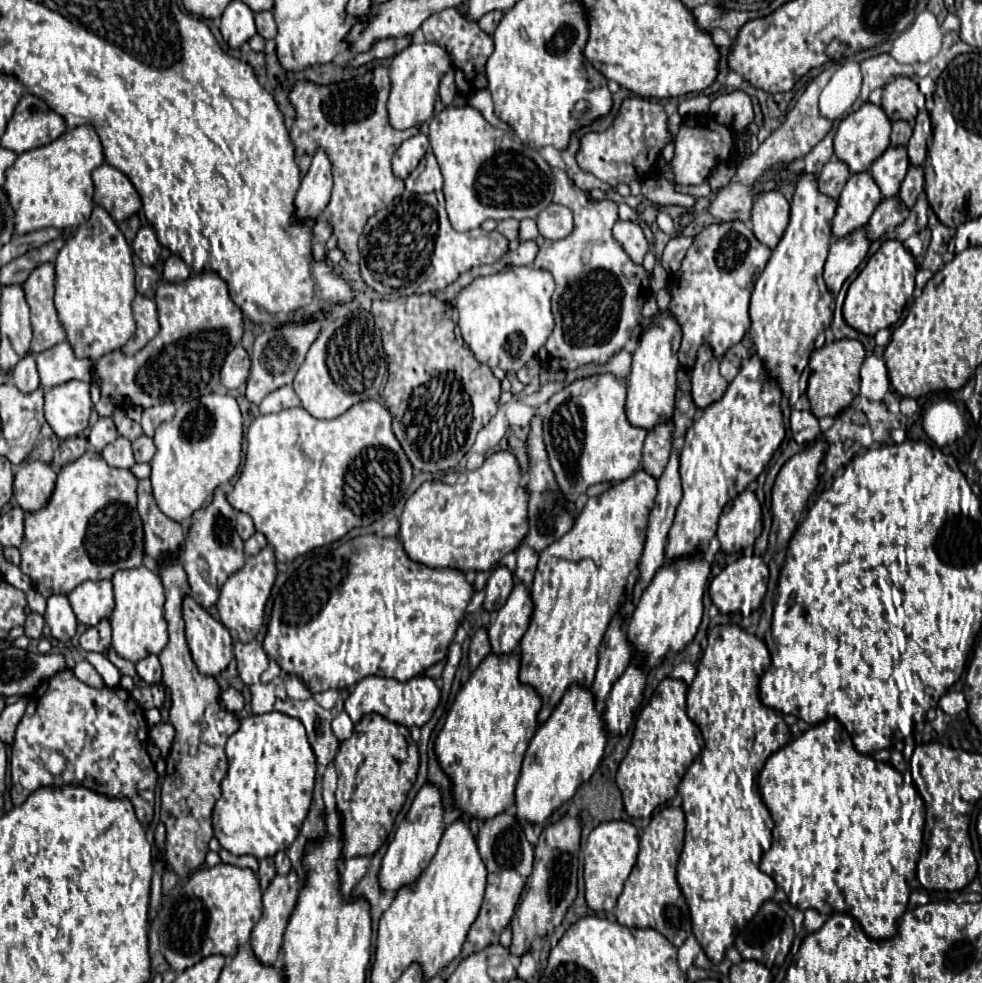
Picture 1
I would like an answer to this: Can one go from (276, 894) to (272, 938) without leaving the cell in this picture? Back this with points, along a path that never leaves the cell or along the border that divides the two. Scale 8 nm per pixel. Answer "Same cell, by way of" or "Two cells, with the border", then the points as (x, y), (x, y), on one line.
Same cell, by way of (273, 916)

